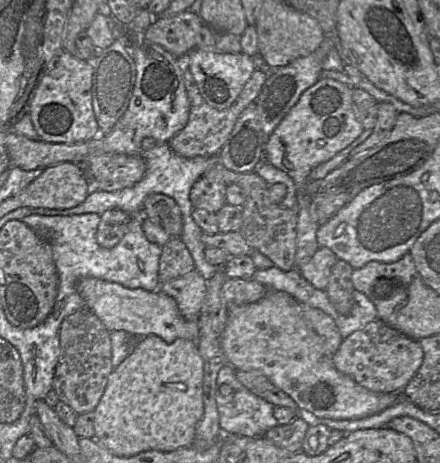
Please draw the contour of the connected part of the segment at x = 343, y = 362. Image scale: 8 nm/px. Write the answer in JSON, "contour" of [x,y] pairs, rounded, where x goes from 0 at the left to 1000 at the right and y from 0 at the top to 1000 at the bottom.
{"contour":[[[857,687],[782,730],[755,767],[755,780],[770,803],[839,844],[916,849],[914,842],[959,786],[961,756],[952,734],[914,721]]]}

